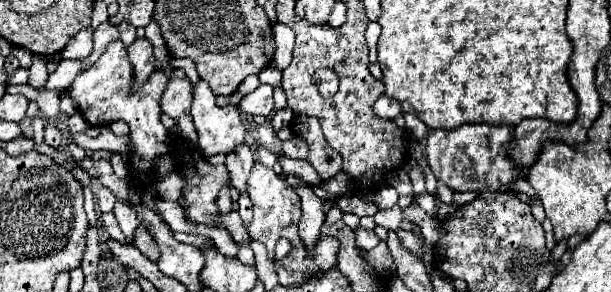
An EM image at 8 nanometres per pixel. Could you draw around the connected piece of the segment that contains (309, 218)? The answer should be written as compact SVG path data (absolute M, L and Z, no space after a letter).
M303 180L295 186L295 192L301 198L301 210L303 210L303 216L299 222L299 236L303 238L307 250L313 250L321 234L321 224L325 222L325 208L323 208L323 202L311 190L311 186L305 184Z

